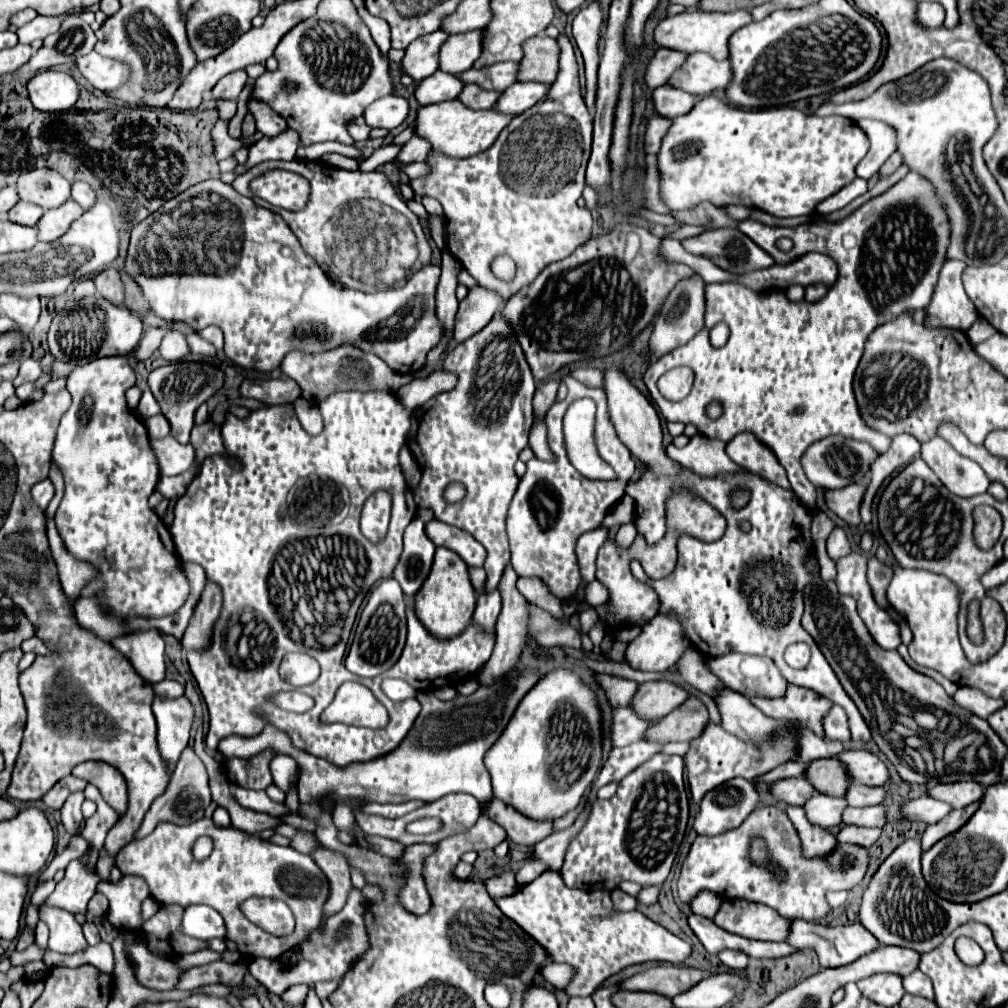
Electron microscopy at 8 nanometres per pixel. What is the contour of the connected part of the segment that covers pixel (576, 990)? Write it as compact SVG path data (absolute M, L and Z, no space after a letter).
M543 872L541 878L521 886L513 896L495 902L507 918L517 922L541 948L545 948L551 962L563 962L575 970L571 982L563 990L567 996L591 996L599 984L631 964L681 964L691 956L691 944L639 910L617 912L609 898L609 890L571 890L563 884L559 872Z

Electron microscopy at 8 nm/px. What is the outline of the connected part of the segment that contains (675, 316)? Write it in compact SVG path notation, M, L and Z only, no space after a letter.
M699 276L681 280L671 290L671 294L667 296L667 300L661 308L661 314L653 326L651 338L649 338L649 358L651 360L657 360L657 358L673 352L681 344L689 342L703 328L703 314L705 314L703 312L703 306L705 306L705 296L703 296L705 292L703 290L705 290L705 282Z

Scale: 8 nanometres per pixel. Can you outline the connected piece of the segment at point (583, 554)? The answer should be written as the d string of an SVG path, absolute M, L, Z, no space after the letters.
M597 527L582 534L577 540L577 556L579 556L581 576L585 582L595 580L595 558L597 558L599 548L605 544L608 535L608 528Z

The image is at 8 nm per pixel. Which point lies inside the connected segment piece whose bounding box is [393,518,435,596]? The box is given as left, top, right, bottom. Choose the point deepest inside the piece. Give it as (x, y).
(415, 563)

